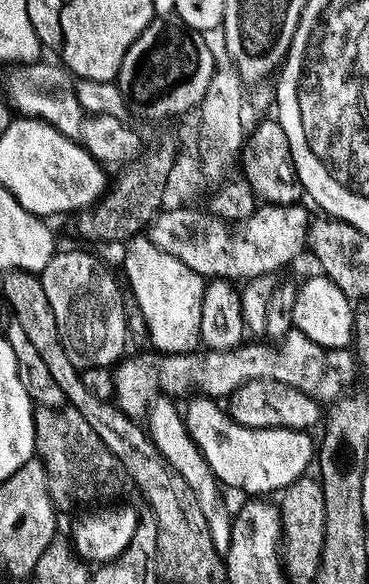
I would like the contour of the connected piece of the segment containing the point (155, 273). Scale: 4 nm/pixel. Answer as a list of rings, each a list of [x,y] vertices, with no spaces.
[[[140,233],[128,239],[123,251],[123,269],[128,283],[131,285],[131,295],[135,298],[138,314],[143,316],[145,335],[151,338],[154,350],[168,355],[192,352],[200,346],[199,330],[201,329],[201,305],[203,304],[204,276],[199,275],[189,265],[177,261],[165,249],[161,249],[146,234]]]

